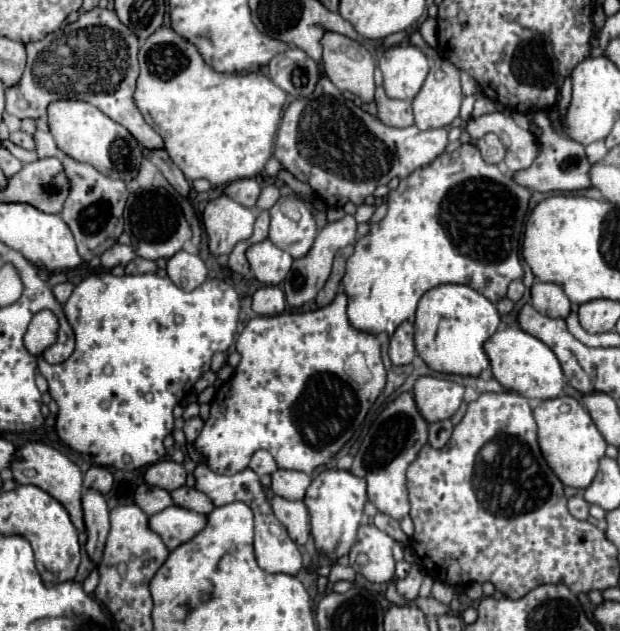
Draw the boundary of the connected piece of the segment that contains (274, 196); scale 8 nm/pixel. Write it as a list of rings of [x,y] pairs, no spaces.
[[[265,186],[261,190],[261,196],[257,198],[255,210],[269,210],[279,200],[279,188],[277,186]]]

